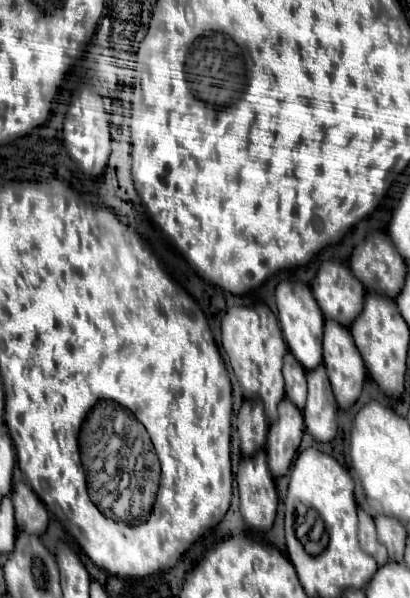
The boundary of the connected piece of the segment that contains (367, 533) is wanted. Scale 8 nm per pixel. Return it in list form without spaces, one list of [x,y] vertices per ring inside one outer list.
[[[359,508],[359,542],[361,542],[361,548],[375,556],[377,564],[383,566],[389,558],[387,558],[387,550],[383,548],[383,544],[377,540],[377,534],[375,534],[375,524],[373,524],[373,518],[363,510]]]

